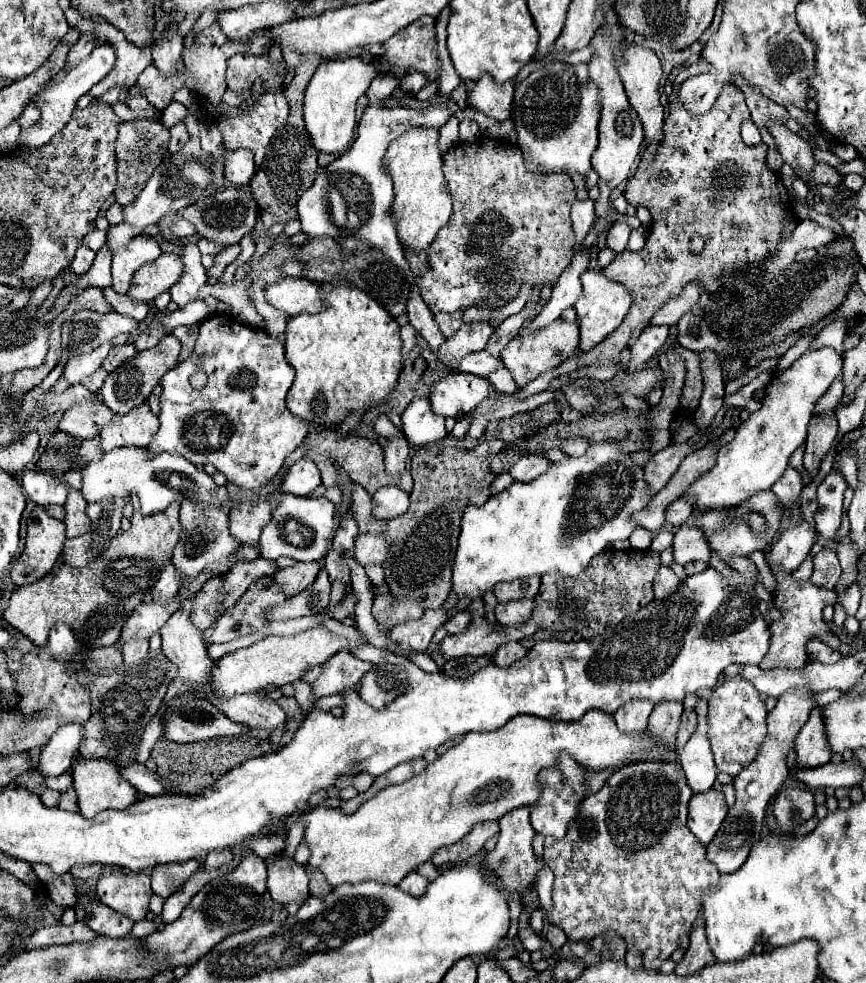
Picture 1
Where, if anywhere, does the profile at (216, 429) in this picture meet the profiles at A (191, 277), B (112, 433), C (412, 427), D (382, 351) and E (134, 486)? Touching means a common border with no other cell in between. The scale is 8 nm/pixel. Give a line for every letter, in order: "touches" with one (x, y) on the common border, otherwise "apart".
A: apart
B: touches (155, 431)
C: apart
D: touches (290, 386)
E: touches (170, 453)

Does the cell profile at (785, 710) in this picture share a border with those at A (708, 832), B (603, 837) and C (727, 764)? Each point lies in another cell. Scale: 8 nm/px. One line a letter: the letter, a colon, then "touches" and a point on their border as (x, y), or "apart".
A: touches (719, 829)
B: touches (711, 862)
C: touches (759, 749)

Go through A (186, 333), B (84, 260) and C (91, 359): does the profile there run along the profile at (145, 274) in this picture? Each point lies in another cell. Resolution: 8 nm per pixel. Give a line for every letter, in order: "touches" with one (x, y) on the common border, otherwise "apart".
A: apart
B: apart
C: apart

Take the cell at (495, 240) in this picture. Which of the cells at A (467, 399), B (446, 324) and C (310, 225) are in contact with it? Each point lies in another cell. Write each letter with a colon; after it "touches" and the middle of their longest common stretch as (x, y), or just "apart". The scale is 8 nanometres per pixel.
A: apart
B: touches (448, 313)
C: touches (416, 283)

